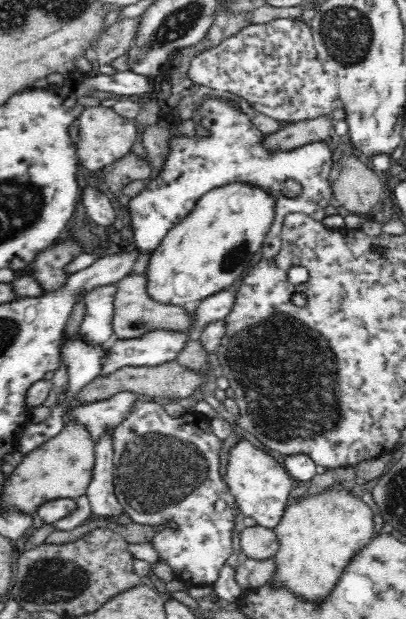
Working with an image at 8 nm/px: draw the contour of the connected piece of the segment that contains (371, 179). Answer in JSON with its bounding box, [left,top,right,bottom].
[332,155,386,214]

